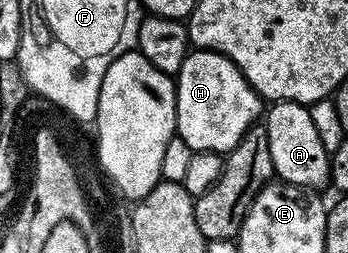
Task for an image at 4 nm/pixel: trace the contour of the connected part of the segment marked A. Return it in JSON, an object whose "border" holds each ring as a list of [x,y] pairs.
{"border":[[[272,102],[267,107],[266,125],[268,127],[268,139],[270,140],[270,156],[274,160],[276,169],[275,177],[281,182],[289,182],[295,186],[305,188],[320,188],[316,186],[328,186],[328,160],[330,152],[322,144],[318,137],[318,131],[314,128],[312,111],[301,102]]]}

